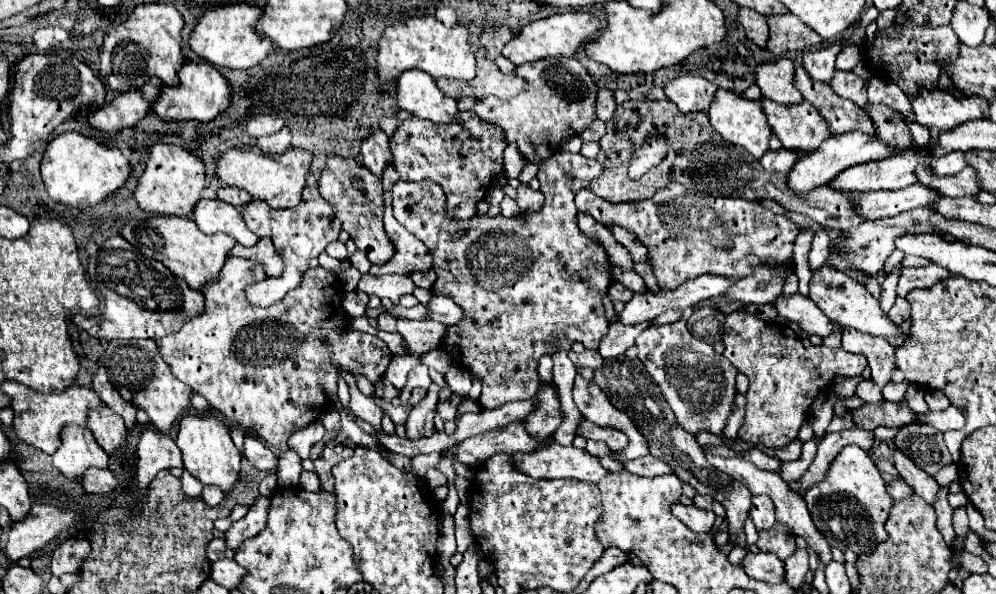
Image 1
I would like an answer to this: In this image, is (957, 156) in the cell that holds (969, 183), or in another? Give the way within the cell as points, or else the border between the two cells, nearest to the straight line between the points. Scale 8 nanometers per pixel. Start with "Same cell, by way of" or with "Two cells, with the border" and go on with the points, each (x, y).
Two cells, with the border (932, 166), (933, 172), (937, 176), (954, 176), (957, 175), (957, 172), (959, 172), (959, 170), (965, 169), (968, 166)

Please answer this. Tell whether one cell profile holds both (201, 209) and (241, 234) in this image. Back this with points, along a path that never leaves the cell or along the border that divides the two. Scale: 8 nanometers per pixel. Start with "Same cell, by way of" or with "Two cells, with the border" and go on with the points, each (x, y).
Same cell, by way of (224, 218)

